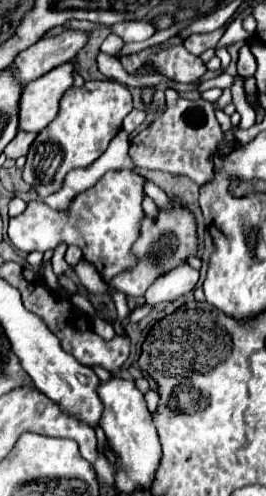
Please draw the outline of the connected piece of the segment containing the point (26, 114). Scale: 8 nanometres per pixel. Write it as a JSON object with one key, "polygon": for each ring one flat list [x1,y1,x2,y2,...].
{"polygon":[[62,63,24,87,20,97,20,129,42,131,60,111,60,99,74,83,74,63]]}

